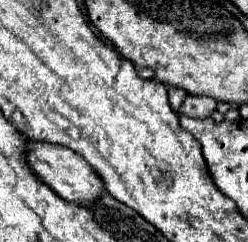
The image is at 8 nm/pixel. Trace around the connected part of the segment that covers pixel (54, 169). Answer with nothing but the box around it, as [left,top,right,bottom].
[26,139,104,203]

